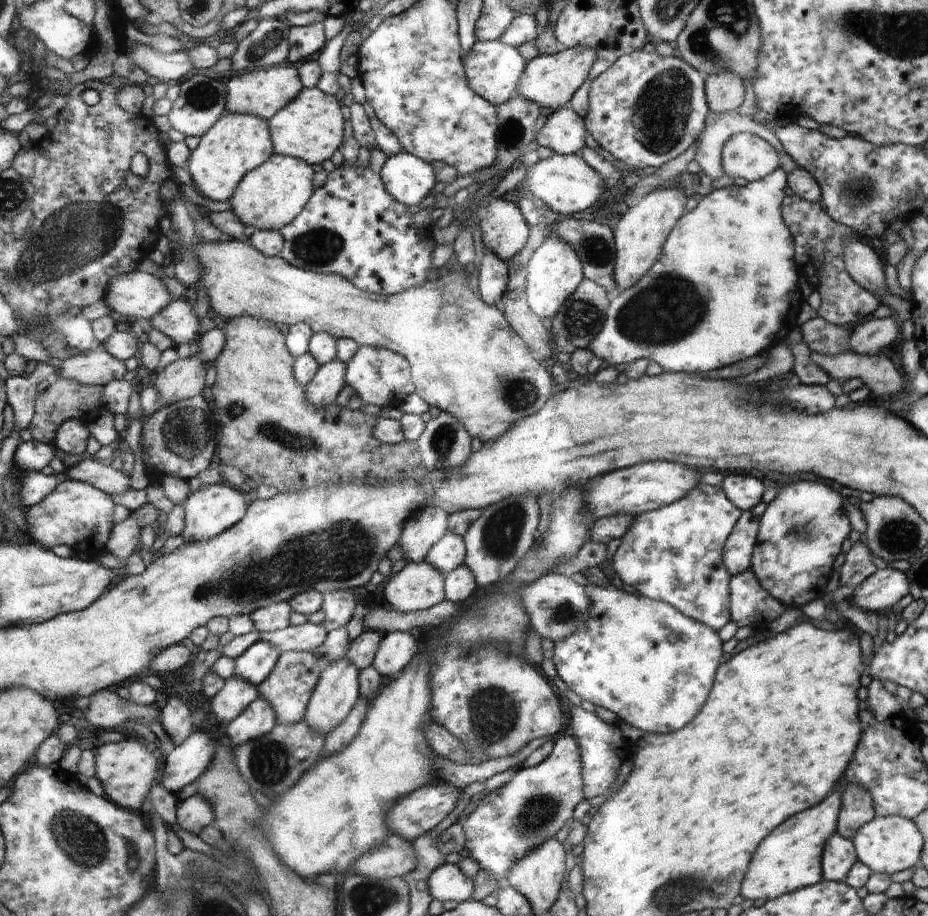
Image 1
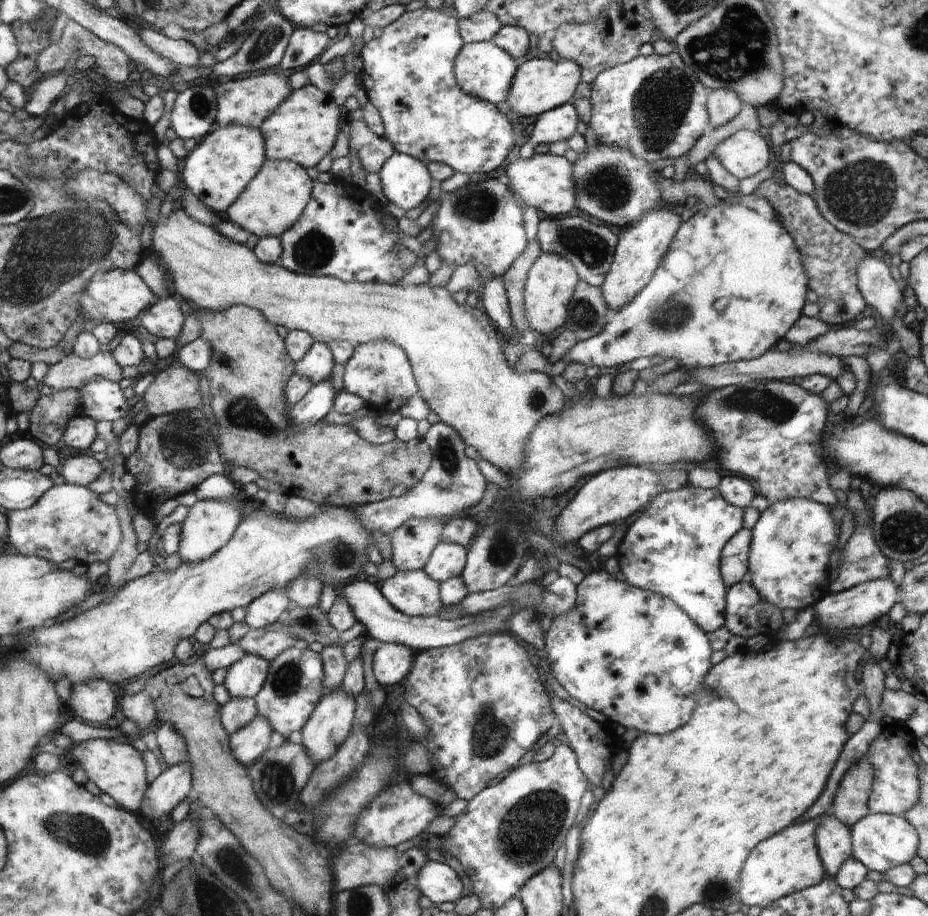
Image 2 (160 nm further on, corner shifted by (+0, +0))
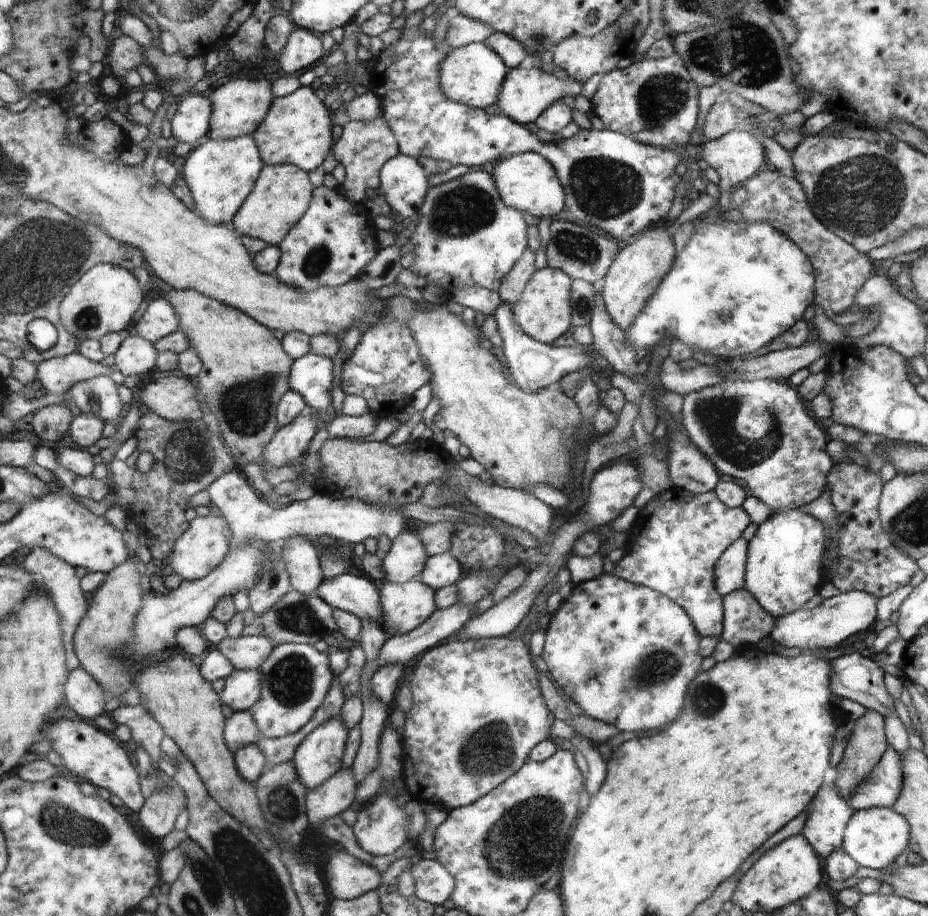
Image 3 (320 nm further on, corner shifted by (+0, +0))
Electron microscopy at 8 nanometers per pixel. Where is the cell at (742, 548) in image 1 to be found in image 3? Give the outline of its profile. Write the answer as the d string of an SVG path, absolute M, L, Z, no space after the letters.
M738 539L738 544L730 546L730 552L722 556L722 564L718 564L718 590L722 596L740 591L745 586L745 568L748 566L749 543Z

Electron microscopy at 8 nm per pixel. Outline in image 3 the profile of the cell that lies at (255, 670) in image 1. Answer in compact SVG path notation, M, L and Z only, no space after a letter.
M235 669L225 678L222 702L236 713L248 711L261 698L261 675L258 670Z

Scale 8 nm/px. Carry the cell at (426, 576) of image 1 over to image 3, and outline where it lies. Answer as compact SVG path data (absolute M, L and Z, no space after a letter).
M420 579L396 584L389 580L379 590L383 622L390 636L405 635L433 616L436 590Z

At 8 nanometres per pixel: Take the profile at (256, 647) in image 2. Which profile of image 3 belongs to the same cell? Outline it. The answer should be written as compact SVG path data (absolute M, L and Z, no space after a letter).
M262 635L224 637L215 646L229 663L241 671L257 670L274 645Z

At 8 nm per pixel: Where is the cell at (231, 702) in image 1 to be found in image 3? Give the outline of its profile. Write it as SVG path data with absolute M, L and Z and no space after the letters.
M249 710L234 712L226 726L225 739L226 744L230 747L230 752L240 751L241 748L256 743L262 737Z

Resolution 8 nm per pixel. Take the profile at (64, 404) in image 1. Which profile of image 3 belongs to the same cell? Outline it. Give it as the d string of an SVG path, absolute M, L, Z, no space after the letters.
M52 405L44 407L34 413L32 424L34 430L43 440L60 442L69 434L73 421L72 410L66 405Z

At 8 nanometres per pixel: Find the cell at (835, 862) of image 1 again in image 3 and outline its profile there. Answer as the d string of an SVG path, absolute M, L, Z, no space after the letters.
M835 783L817 792L801 834L823 860L844 848L845 828L853 811L851 801L839 792Z

